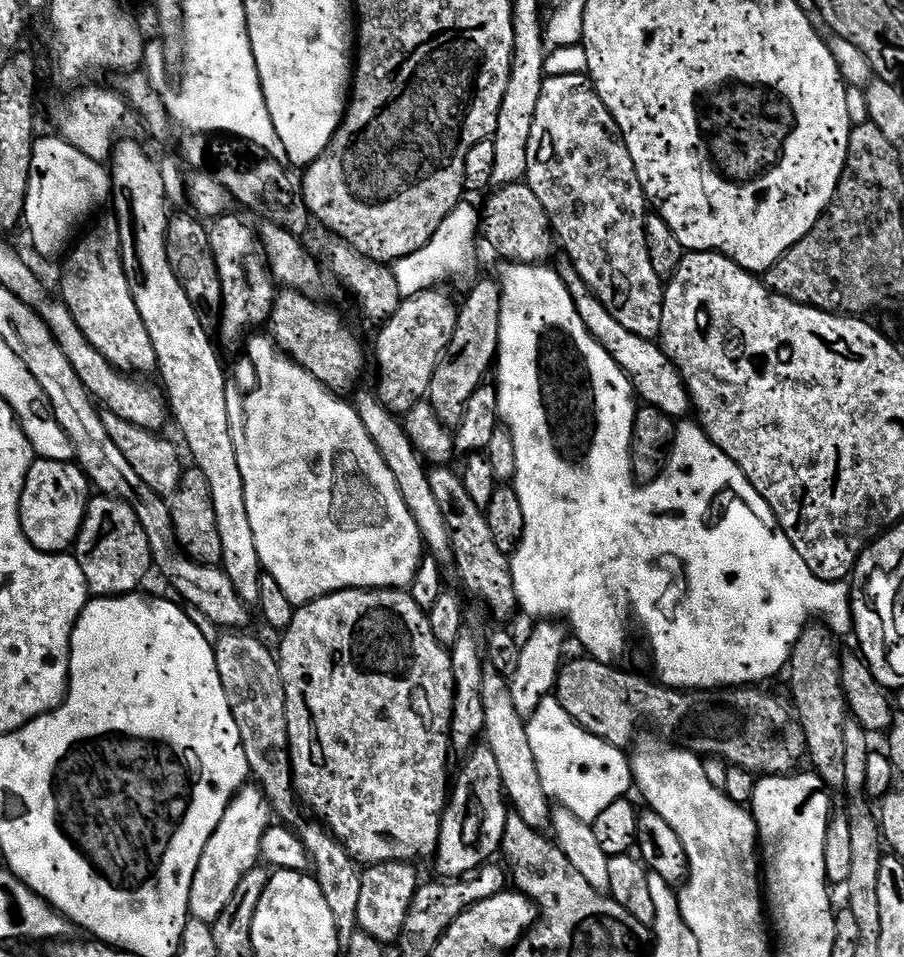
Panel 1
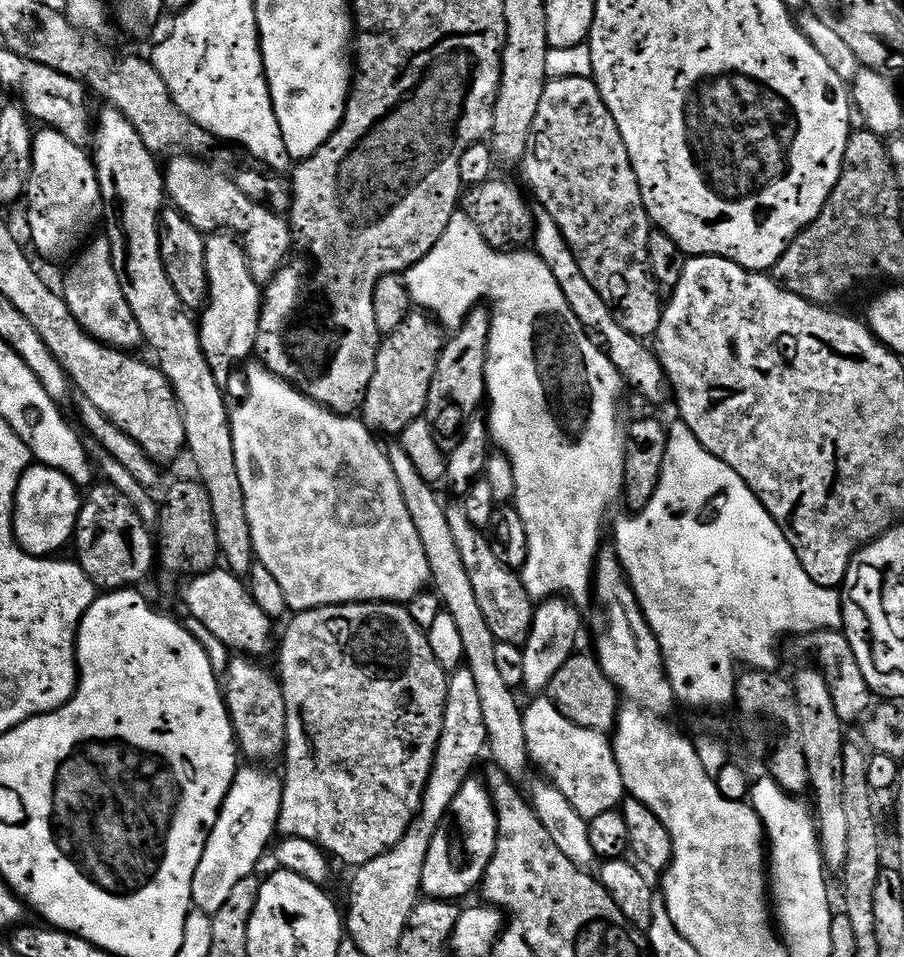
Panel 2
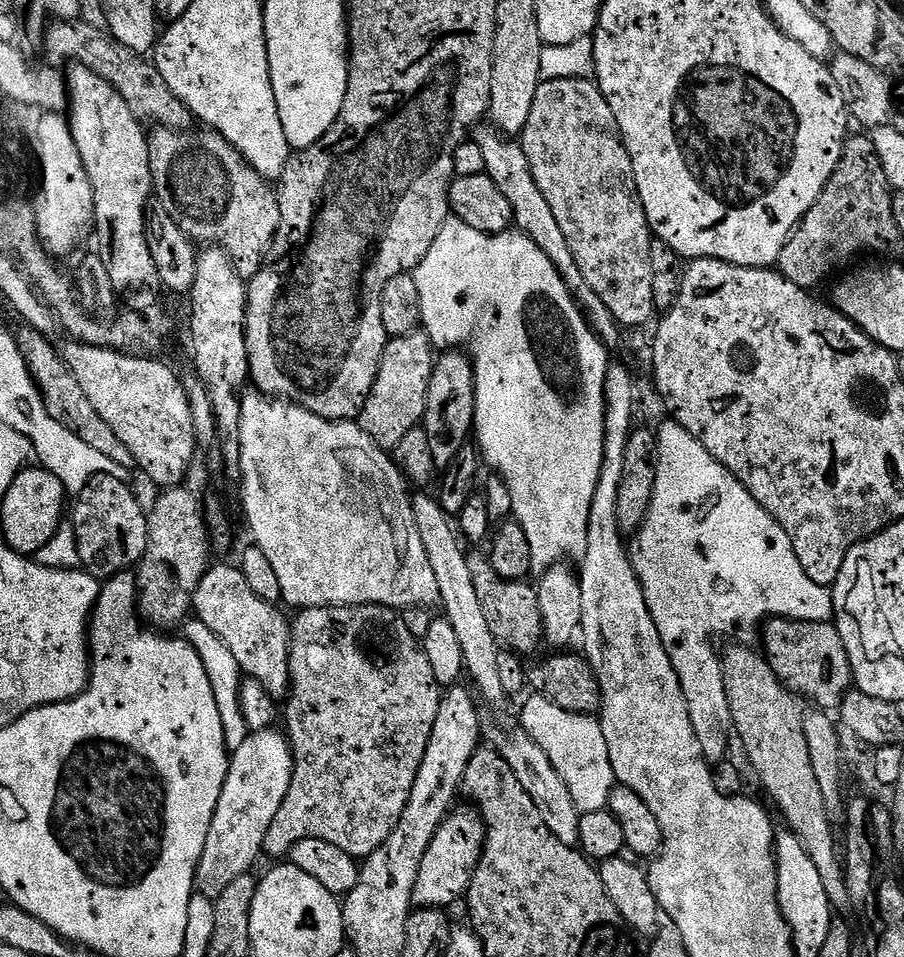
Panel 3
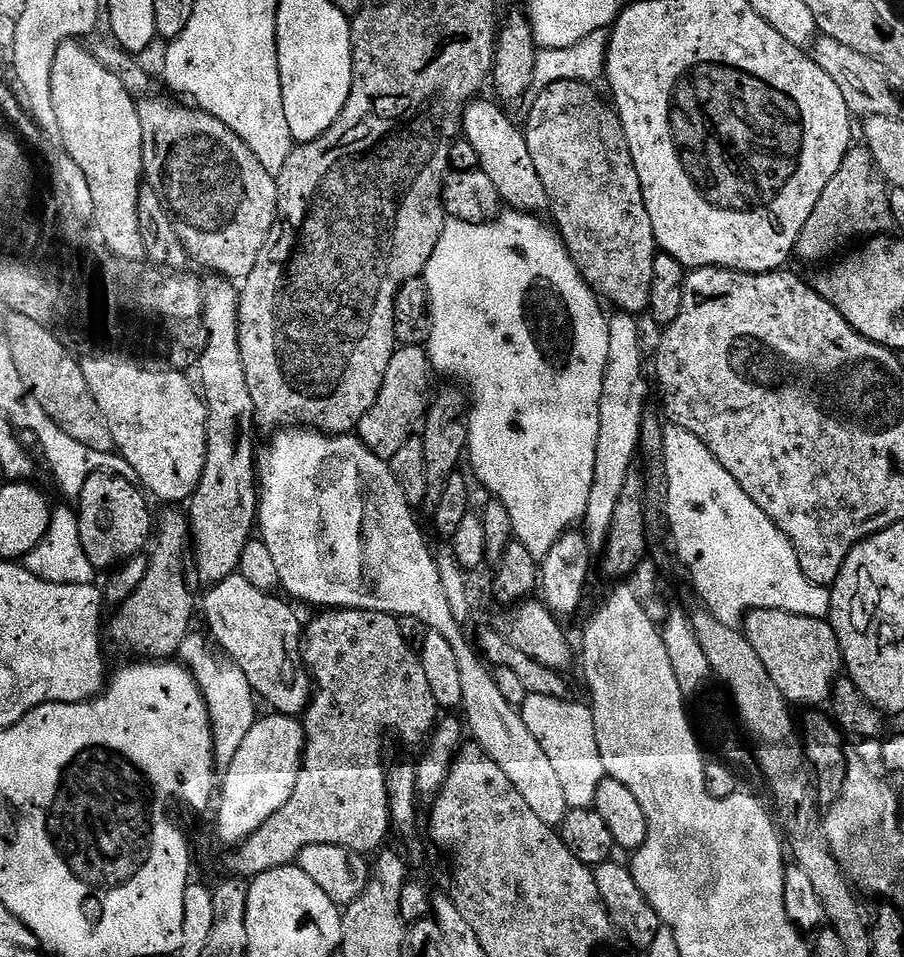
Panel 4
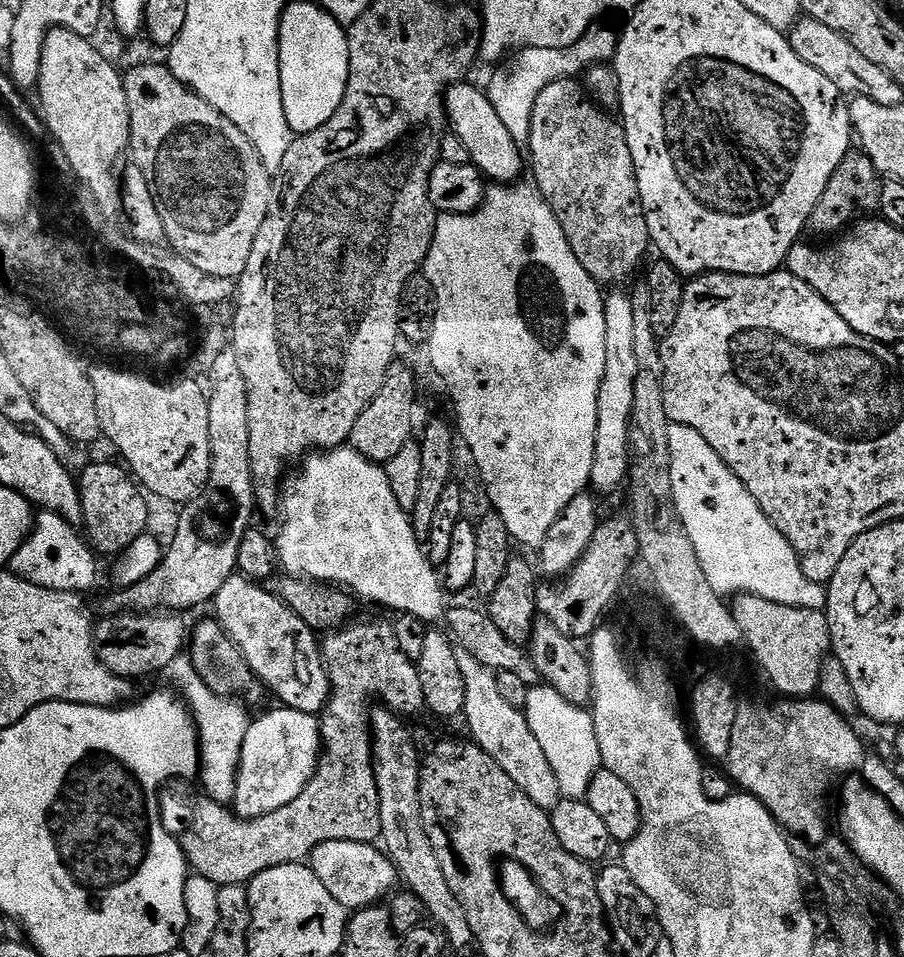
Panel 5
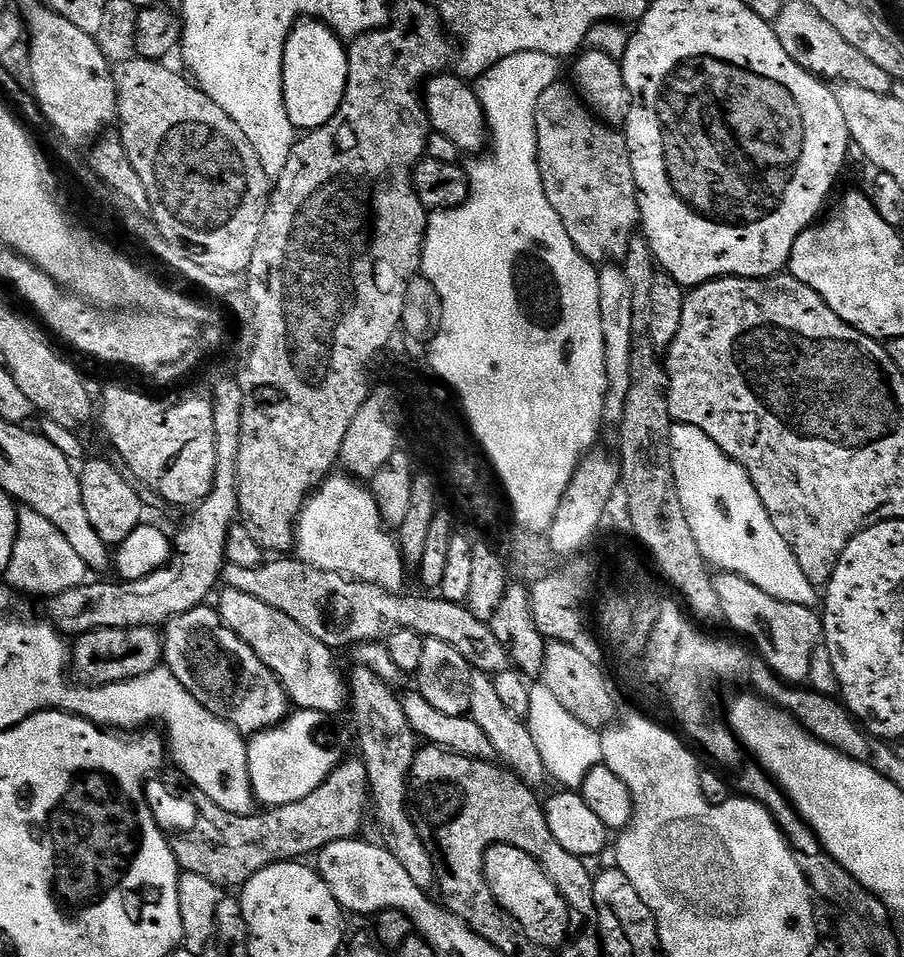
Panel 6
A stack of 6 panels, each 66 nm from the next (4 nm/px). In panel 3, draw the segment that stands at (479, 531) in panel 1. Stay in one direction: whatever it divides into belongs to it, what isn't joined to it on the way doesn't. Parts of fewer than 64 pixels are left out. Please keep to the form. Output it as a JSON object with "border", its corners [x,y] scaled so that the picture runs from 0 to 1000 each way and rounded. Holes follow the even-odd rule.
{"border":[[[524,575],[518,577],[520,600],[524,600],[524,617],[529,621],[529,630],[533,633],[538,651],[542,653],[542,662],[552,669],[559,678],[583,683],[592,679],[602,669],[602,647],[595,633],[595,621],[592,613],[580,606],[558,606],[546,596],[543,584]]]}

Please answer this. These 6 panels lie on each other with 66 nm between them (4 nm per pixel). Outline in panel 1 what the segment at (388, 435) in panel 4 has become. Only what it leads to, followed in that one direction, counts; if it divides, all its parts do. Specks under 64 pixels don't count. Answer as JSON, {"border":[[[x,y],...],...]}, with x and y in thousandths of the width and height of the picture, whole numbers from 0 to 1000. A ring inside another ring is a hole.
{"border":[[[491,303],[463,305],[460,309],[444,312],[436,332],[431,332],[419,344],[416,351],[416,385],[420,388],[420,419],[430,429],[439,433],[451,432],[459,422],[468,419],[473,412],[473,404],[480,395],[480,387],[491,373],[491,367],[498,362],[498,353],[502,353],[502,345],[507,336],[507,318],[500,315]]]}

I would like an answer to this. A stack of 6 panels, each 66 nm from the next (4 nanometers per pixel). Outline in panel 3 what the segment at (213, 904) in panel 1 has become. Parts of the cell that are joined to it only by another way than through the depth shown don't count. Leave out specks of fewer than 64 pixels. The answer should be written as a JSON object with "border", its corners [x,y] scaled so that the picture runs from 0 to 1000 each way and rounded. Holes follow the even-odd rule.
{"border":[[[299,760],[279,765],[272,775],[268,775],[268,780],[259,783],[252,795],[250,817],[246,821],[246,830],[232,859],[232,871],[228,876],[221,903],[217,907],[216,931],[236,943],[246,934],[246,930],[250,930],[250,926],[254,926],[254,922],[259,922],[259,917],[275,914],[278,907],[274,906],[282,901],[283,893],[289,893],[294,867],[319,832],[323,816],[323,778],[319,776],[317,768],[313,764],[305,764],[304,760]]]}

